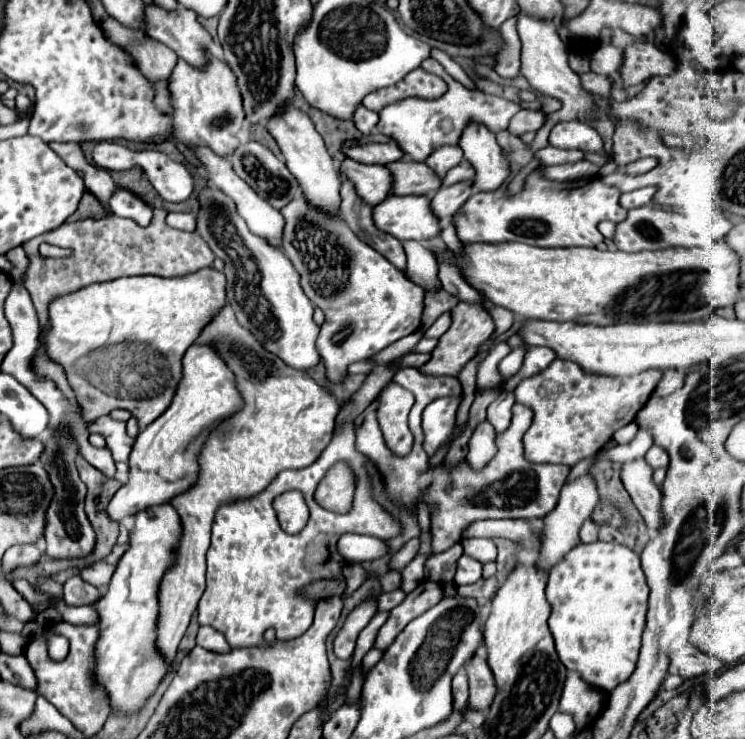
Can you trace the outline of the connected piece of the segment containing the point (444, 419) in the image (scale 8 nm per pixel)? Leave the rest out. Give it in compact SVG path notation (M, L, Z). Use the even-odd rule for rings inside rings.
M444 396L430 402L422 414L424 428L424 450L428 456L434 456L436 450L450 442L456 428L456 410L462 402L462 396Z

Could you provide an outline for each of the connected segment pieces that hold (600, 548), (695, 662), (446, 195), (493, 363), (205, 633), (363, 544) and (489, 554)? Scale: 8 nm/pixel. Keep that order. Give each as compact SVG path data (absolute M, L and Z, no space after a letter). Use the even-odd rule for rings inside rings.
M612 542L572 548L550 570L546 598L554 610L548 628L568 670L578 672L586 684L602 692L612 692L632 676L648 612L648 584L640 568L640 556L634 550Z
M682 648L670 654L670 674L680 674L684 678L694 678L694 676L702 676L706 672L720 672L722 664L702 652L700 648Z
M464 180L464 182L456 182L456 184L450 184L450 186L444 186L438 194L432 196L432 210L440 218L442 226L446 226L452 220L452 216L460 210L460 206L472 194L474 194L472 180Z
M506 342L494 344L494 348L486 354L486 358L478 364L478 374L476 374L476 384L482 390L492 390L500 382L500 372L498 372L498 362L510 354L510 346Z
M200 626L196 643L210 652L228 652L230 650L224 634L220 634L218 630L214 630L210 626Z
M344 534L338 540L338 550L350 560L350 562L370 562L376 558L382 558L390 554L390 546L386 540L374 538L374 536L358 536L358 534Z
M468 538L462 542L464 554L476 558L478 562L494 562L496 560L496 544L490 538Z

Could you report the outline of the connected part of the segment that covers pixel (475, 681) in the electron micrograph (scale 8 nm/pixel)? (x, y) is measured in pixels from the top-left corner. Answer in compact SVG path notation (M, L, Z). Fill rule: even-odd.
M474 656L466 664L468 672L468 682L470 682L470 698L468 698L468 708L466 710L476 710L476 712L486 712L490 710L490 704L496 696L496 684L490 666L486 660L480 660Z

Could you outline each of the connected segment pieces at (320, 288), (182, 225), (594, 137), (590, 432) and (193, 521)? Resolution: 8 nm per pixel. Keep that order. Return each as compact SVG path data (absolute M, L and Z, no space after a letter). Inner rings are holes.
M298 194L280 212L286 220L282 250L298 270L306 296L326 316L316 348L322 354L330 380L342 380L350 362L364 360L420 328L422 288L410 282L380 252L362 242L340 212L320 212L306 202L304 194ZM328 286L336 286L332 294L328 294Z
M170 212L166 216L166 222L172 226L172 228L180 228L180 230L196 230L196 214L174 214Z
M558 122L550 130L550 144L556 148L578 148L584 152L604 154L600 136L588 124L578 122Z
M556 358L542 374L526 378L514 390L516 402L534 410L534 420L524 434L524 456L534 464L568 464L584 460L600 452L612 434L636 418L638 410L654 392L662 374L648 370L634 378L606 378L600 374L586 374L574 362ZM544 384L552 386L552 394L544 394Z
M226 304L220 314L202 330L196 342L212 344L228 368L236 374L236 386L242 390L244 398L244 408L234 416L222 422L206 440L206 446L202 448L200 454L200 478L196 482L196 488L190 488L188 492L180 494L178 498L172 500L172 506L178 510L184 526L182 542L178 546L178 564L166 572L166 578L162 580L160 586L160 618L158 618L158 650L164 654L164 658L170 664L170 672L174 670L174 656L180 638L184 636L190 616L198 606L198 600L204 592L204 576L206 576L206 550L210 546L210 526L216 516L216 510L224 504L232 504L238 500L248 500L252 496L258 496L264 492L270 482L282 472L282 470L300 470L310 466L322 450L328 446L334 430L334 420L340 412L340 404L332 392L322 388L308 372L296 370L286 366L276 354L268 352L246 328L242 328L236 322L234 310Z

